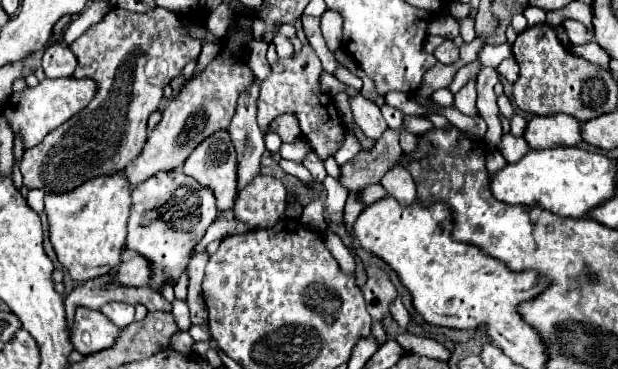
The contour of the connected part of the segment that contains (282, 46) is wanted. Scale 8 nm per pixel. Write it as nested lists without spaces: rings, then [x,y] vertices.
[[[274,38],[272,42],[274,42],[276,52],[278,52],[280,58],[292,58],[294,56],[294,46],[292,46],[290,40],[286,40],[286,38]]]

